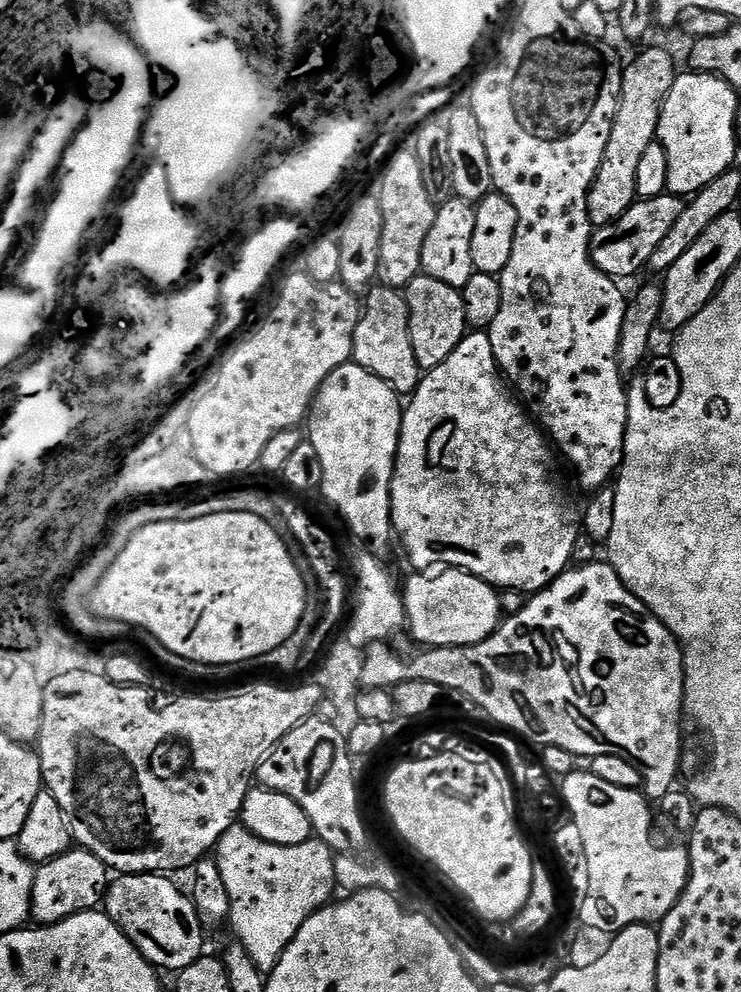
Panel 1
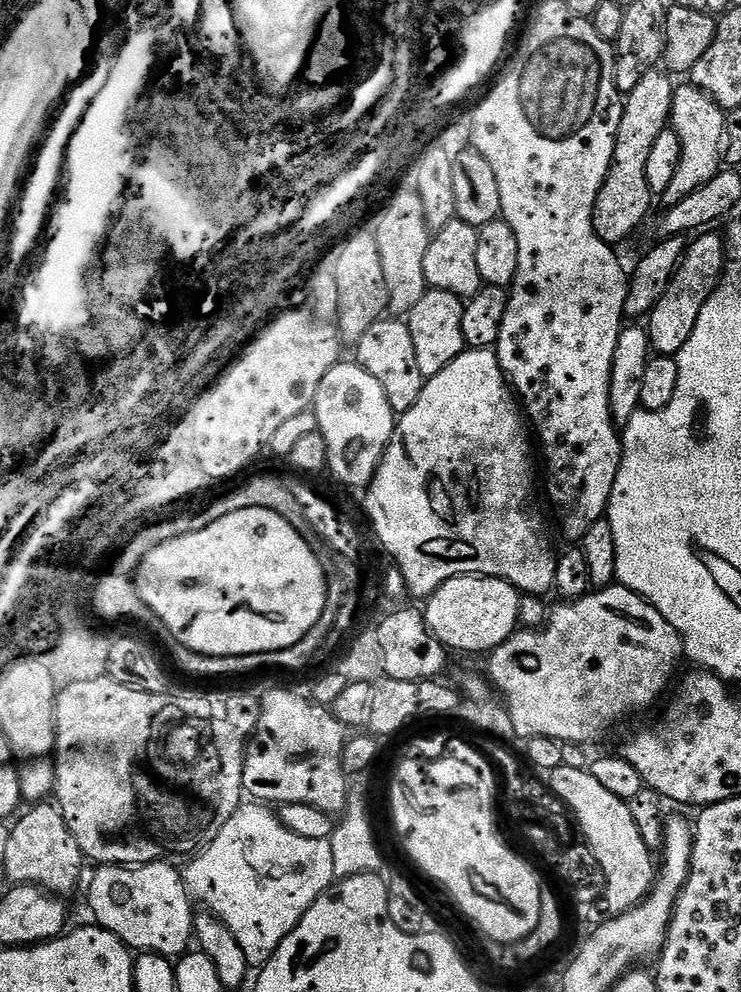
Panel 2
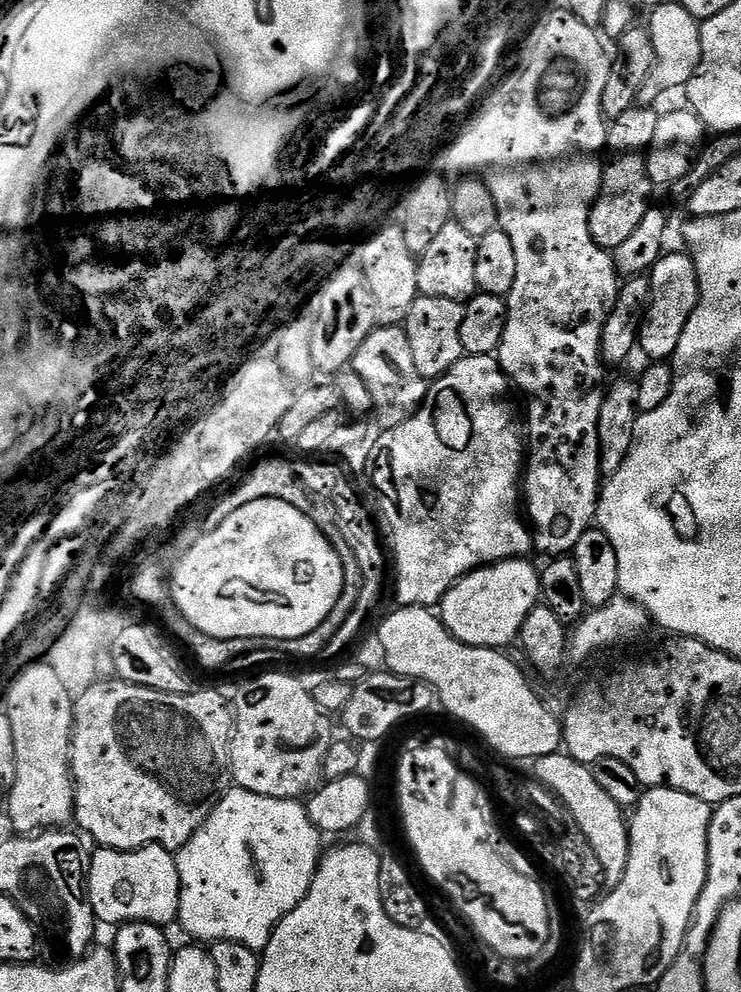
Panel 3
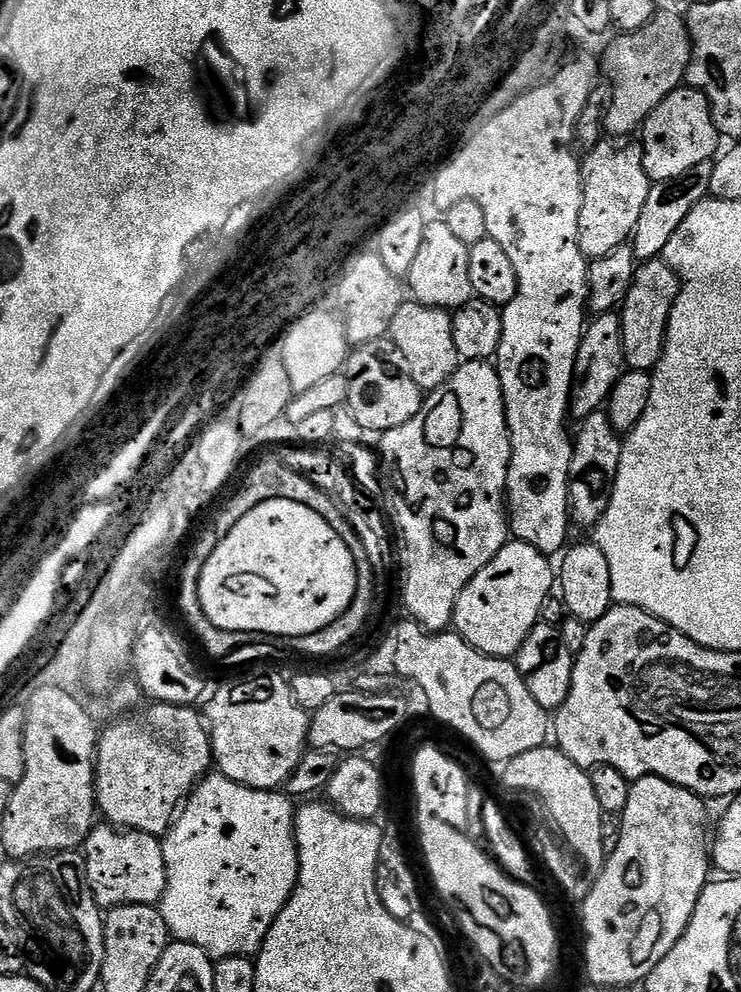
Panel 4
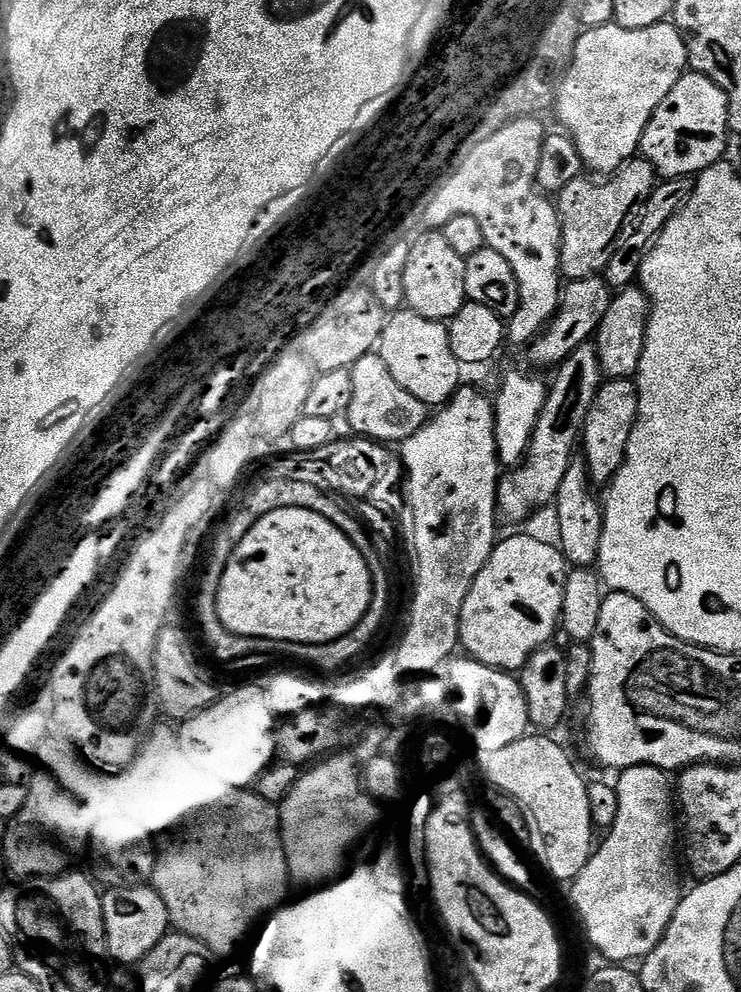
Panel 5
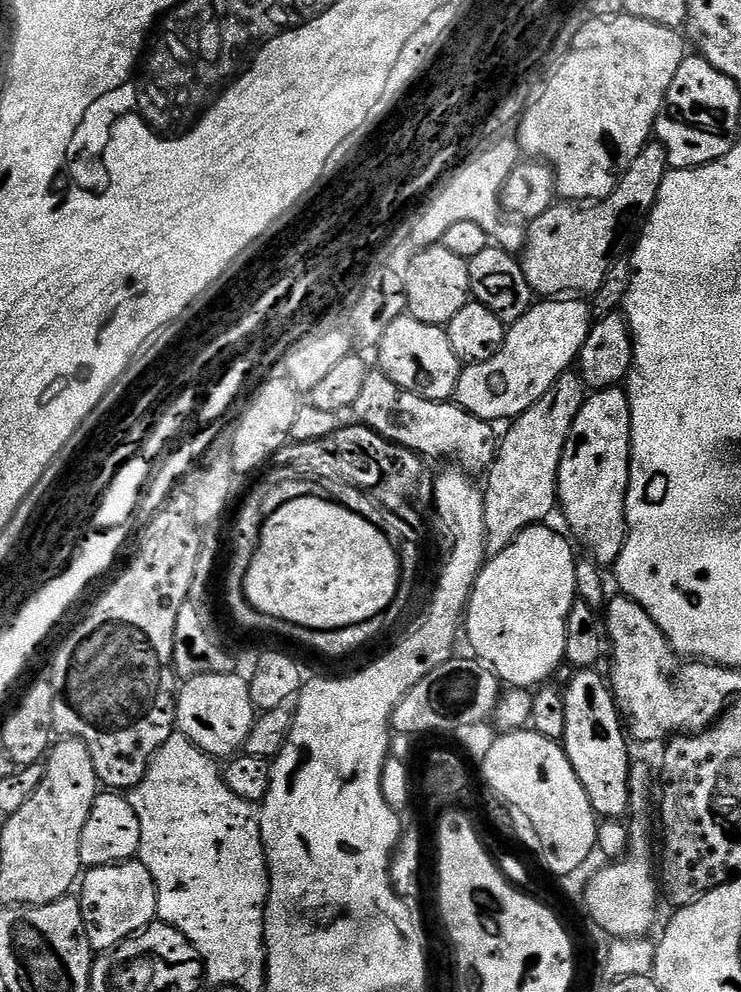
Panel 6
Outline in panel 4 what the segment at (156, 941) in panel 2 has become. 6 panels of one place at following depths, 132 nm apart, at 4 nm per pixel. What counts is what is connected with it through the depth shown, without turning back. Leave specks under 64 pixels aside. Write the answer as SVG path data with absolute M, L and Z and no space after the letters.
M107 822L93 827L82 845L84 879L101 910L139 904L159 905L166 890L166 862L161 837L117 828Z

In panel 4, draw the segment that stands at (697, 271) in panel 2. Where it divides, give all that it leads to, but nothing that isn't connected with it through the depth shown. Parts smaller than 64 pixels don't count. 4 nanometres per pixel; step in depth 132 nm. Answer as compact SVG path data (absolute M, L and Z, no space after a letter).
M663 258L643 261L637 267L632 289L626 294L618 312L622 322L624 362L631 371L651 373L662 358L670 314L679 293L678 274Z

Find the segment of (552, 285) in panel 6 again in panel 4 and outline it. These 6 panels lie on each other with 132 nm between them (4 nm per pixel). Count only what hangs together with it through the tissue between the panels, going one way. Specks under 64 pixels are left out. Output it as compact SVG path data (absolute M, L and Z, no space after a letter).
M601 139L600 143L587 149L582 160L584 201L578 218L578 242L589 261L600 260L631 241L654 183L646 174L643 143L624 143L628 142Z

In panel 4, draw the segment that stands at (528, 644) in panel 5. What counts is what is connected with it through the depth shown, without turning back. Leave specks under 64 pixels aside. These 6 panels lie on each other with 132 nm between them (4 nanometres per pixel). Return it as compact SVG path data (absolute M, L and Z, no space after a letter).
M518 539L505 544L502 550L498 550L496 557L462 590L456 603L455 631L466 643L487 656L515 657L532 628L541 623L540 611L543 610L548 595L554 592L554 568L548 564L551 564L549 557L534 546L524 544Z

